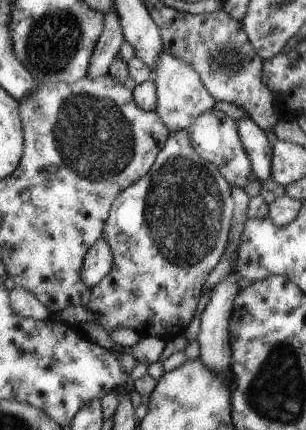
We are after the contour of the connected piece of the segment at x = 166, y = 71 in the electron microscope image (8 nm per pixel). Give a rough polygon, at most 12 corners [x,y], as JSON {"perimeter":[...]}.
{"perimeter":[[163,49],[151,70],[169,134],[214,98],[189,63]]}

